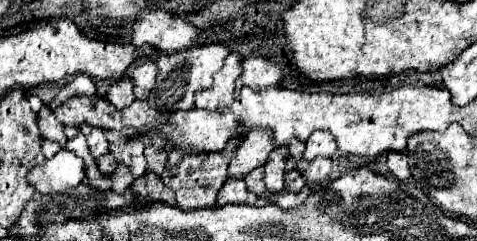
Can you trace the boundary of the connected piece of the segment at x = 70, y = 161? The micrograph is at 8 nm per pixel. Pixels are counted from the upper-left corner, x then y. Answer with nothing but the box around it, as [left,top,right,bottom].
[27,150,85,194]

